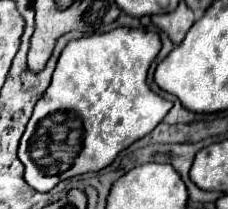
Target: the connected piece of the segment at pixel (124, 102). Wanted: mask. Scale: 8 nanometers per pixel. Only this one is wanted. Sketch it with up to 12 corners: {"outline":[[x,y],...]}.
{"outline":[[116,28],[66,44],[18,158],[50,192],[102,170],[172,102],[162,42]]}

